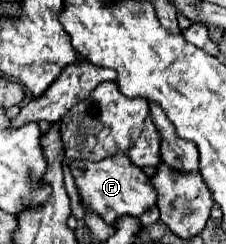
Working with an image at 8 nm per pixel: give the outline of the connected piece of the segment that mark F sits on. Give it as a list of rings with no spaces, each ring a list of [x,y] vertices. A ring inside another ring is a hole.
[[[116,152],[116,156],[108,156],[100,162],[72,160],[68,166],[70,166],[70,172],[74,176],[80,202],[88,210],[100,214],[100,218],[106,224],[112,224],[118,216],[124,216],[124,214],[140,216],[150,206],[156,204],[156,190],[154,190],[150,178],[138,166],[134,166],[128,160],[128,156],[124,156],[120,152]]]

